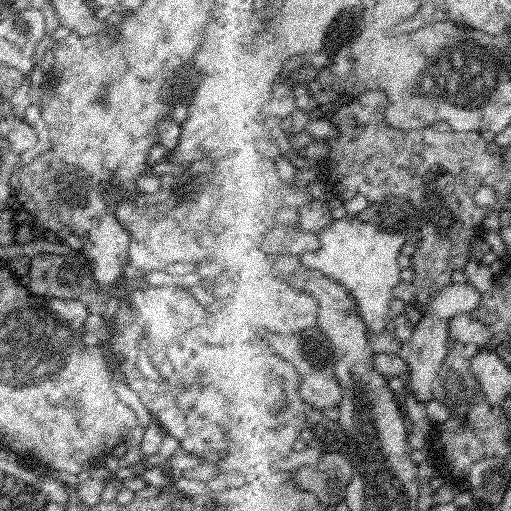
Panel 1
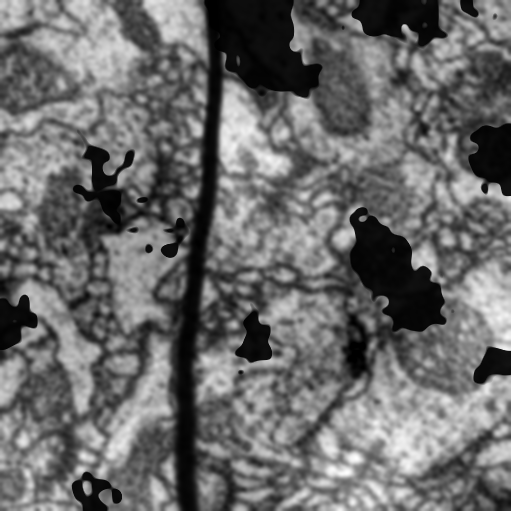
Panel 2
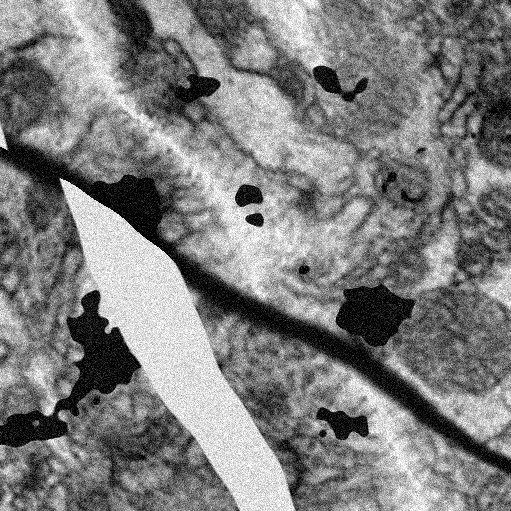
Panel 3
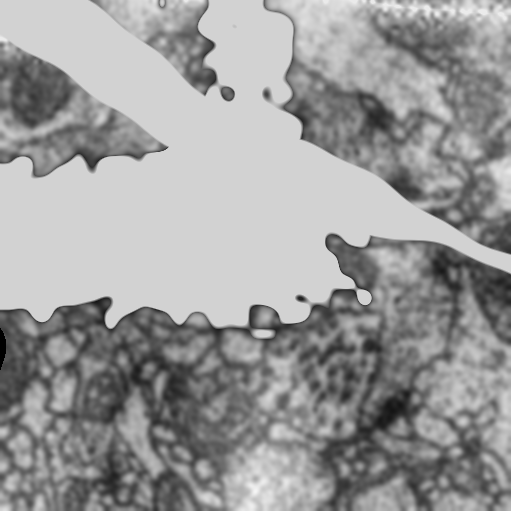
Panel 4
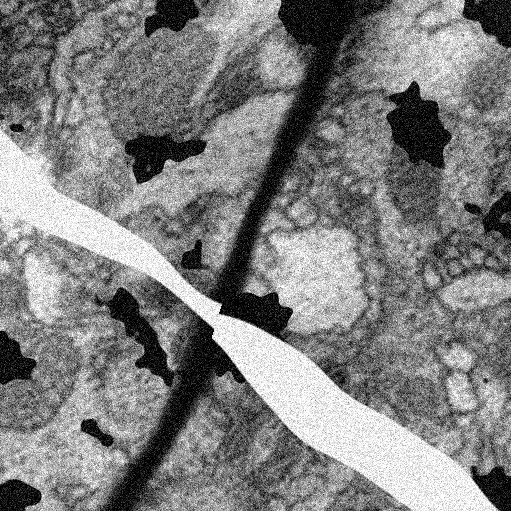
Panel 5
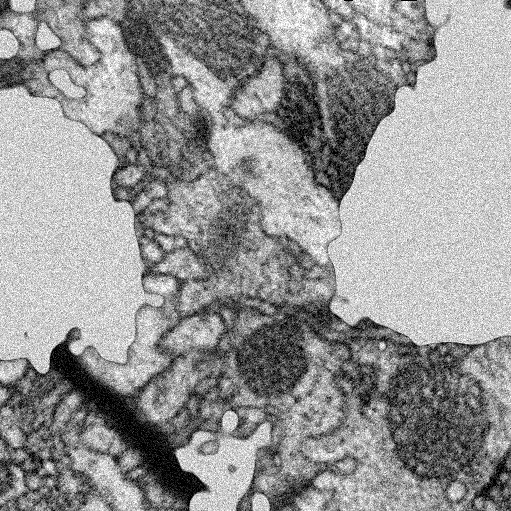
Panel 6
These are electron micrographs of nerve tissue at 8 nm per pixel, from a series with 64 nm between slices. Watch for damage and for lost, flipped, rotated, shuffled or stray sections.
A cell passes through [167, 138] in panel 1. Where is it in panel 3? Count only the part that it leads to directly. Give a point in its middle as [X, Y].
[316, 117]

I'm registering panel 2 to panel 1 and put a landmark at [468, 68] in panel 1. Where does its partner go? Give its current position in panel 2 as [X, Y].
[15, 72]

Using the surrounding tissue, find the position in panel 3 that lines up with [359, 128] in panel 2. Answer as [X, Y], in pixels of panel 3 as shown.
[390, 117]

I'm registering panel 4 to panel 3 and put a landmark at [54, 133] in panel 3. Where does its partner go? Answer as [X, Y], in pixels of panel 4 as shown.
[86, 114]

